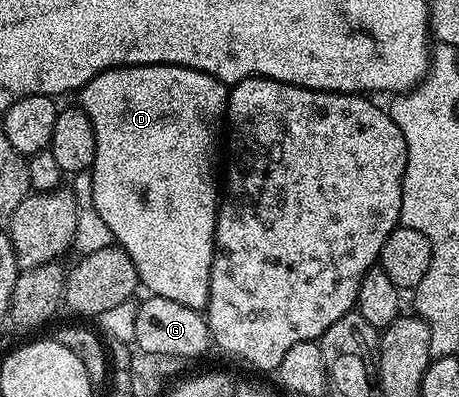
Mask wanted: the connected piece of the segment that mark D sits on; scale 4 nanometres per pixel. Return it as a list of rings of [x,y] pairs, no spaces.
[[[159,63],[157,65],[139,65],[137,67],[113,67],[110,71],[101,71],[96,77],[92,77],[92,81],[88,81],[83,85],[81,91],[77,92],[76,99],[80,104],[80,109],[92,121],[92,129],[96,133],[96,157],[94,158],[94,166],[90,171],[92,177],[92,201],[96,213],[100,213],[100,217],[104,220],[104,225],[108,225],[108,229],[112,229],[114,234],[114,243],[122,247],[128,253],[128,257],[132,257],[132,265],[136,265],[136,273],[138,274],[139,284],[143,288],[147,287],[150,295],[159,295],[160,297],[168,297],[168,301],[180,301],[180,305],[188,305],[188,309],[193,311],[202,311],[208,305],[208,289],[210,288],[210,270],[212,269],[212,261],[214,260],[214,230],[216,229],[216,221],[218,220],[218,204],[220,196],[218,196],[218,187],[220,191],[220,183],[214,180],[214,162],[218,159],[218,130],[223,130],[224,116],[226,113],[226,101],[228,98],[227,84],[221,83],[215,75],[209,75],[203,71],[197,71],[191,67],[175,67],[169,63]]]

